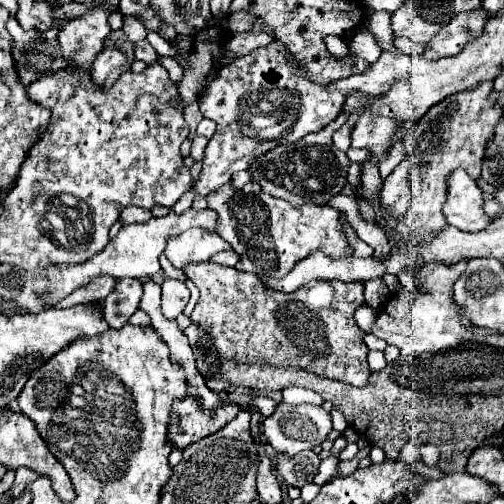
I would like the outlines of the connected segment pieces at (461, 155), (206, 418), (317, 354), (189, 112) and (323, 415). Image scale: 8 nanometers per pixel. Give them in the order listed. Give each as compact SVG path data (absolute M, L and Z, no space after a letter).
M492 81L480 83L474 91L454 93L442 103L434 105L422 121L414 123L404 137L404 153L406 159L412 161L410 169L410 187L412 187L412 203L402 217L402 233L438 233L438 229L446 227L442 205L448 195L448 175L456 167L464 167L468 175L476 181L480 179L482 157L486 145L492 137L494 125L502 117L502 107L490 103L486 97L492 91Z
M184 397L182 401L174 401L172 415L180 419L180 435L170 435L170 445L174 449L186 449L194 441L216 433L226 423L230 423L240 411L236 403L224 403L216 411L200 411L198 401L194 397Z
M204 261L198 265L186 265L182 269L186 277L198 287L200 301L192 311L192 323L208 327L214 345L222 359L230 359L236 363L266 363L272 367L302 367L318 377L338 379L354 387L364 387L370 377L370 369L366 363L368 347L364 343L364 331L356 327L352 315L364 303L364 285L356 281L312 281L304 285L304 289L296 289L294 293L278 293L274 289L266 289L262 279L252 273L242 273L234 267L216 265L212 261Z
M193 102L192 105L188 105L188 107L184 109L184 119L186 119L189 127L188 137L193 139L196 135L196 127L198 127L198 123L203 119L198 102Z
M280 403L278 411L272 417L266 417L262 423L262 431L266 435L266 441L274 447L276 453L282 453L286 457L294 457L300 451L306 449L314 449L316 445L326 441L326 435L332 431L332 421L330 421L330 413L324 411L322 407L314 407L314 405L288 405L288 403Z

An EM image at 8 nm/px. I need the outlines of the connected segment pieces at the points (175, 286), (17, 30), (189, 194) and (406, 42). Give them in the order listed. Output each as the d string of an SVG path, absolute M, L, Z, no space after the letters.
M164 279L160 287L162 287L162 313L166 319L176 319L183 313L190 291L178 279Z
M8 21L6 27L12 35L12 57L18 69L18 77L24 79L22 85L30 85L36 79L56 73L68 65L68 59L62 57L58 43L58 33L62 25L54 25L48 31L24 31L18 21Z
M190 188L172 207L172 210L177 213L183 213L186 209L189 209L192 206L192 203L195 199L195 191Z
M395 37L395 46L401 52L406 54L407 56L413 57L415 60L415 56L421 54L425 47L426 43L422 43L422 41L412 41L412 39L403 38L403 37Z

